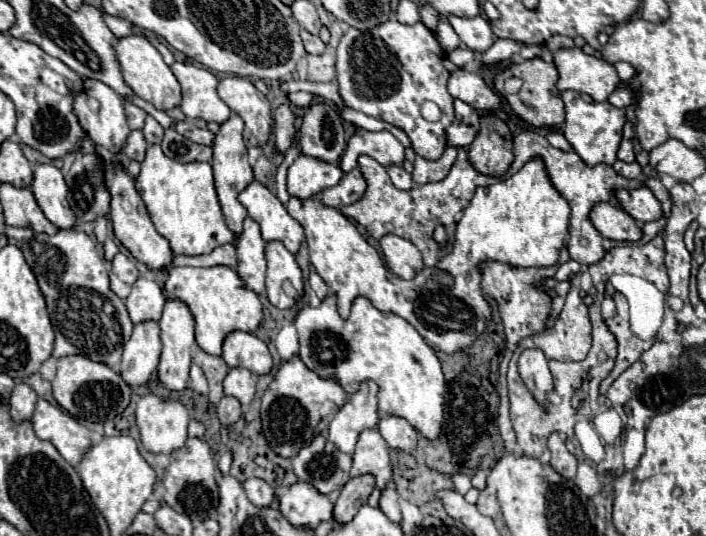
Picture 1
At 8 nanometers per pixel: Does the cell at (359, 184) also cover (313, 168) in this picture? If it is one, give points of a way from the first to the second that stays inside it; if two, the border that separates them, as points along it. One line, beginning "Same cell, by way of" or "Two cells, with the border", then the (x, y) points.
Two cells, with the border (319, 195), (324, 189), (335, 187), (345, 174)

